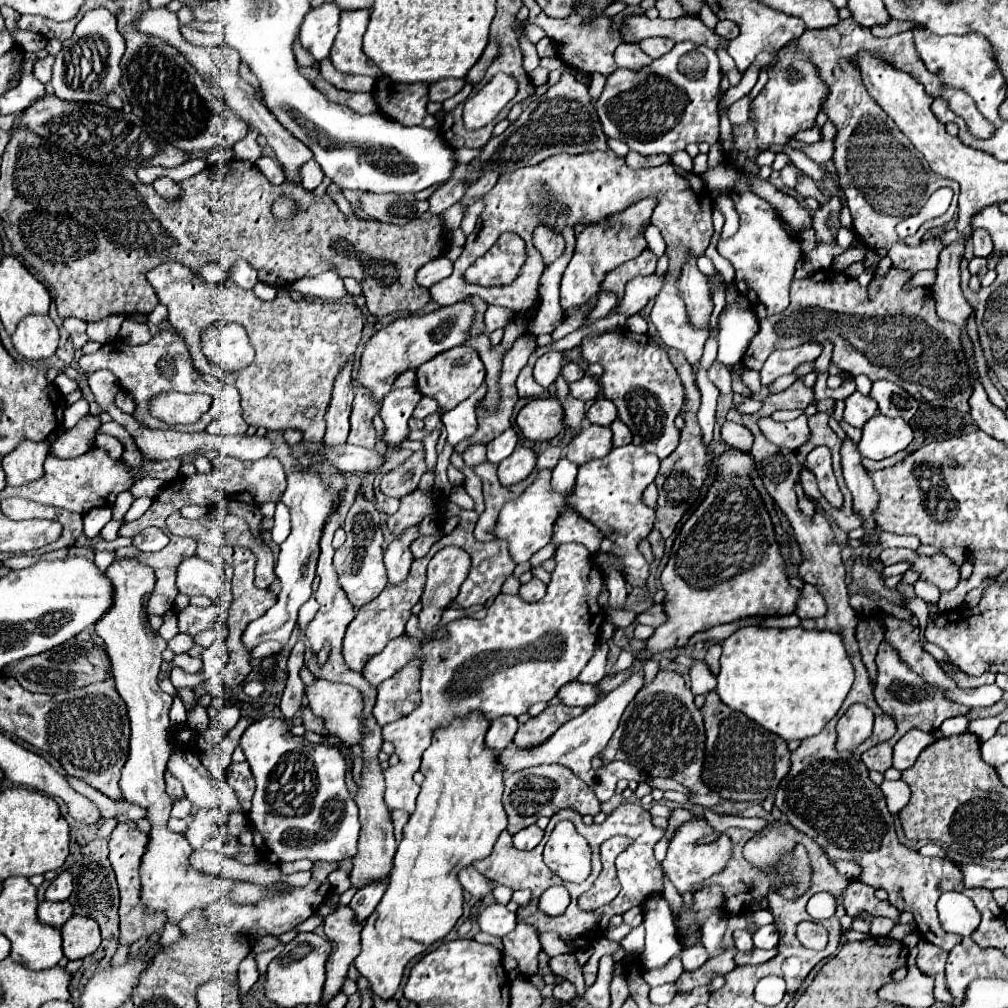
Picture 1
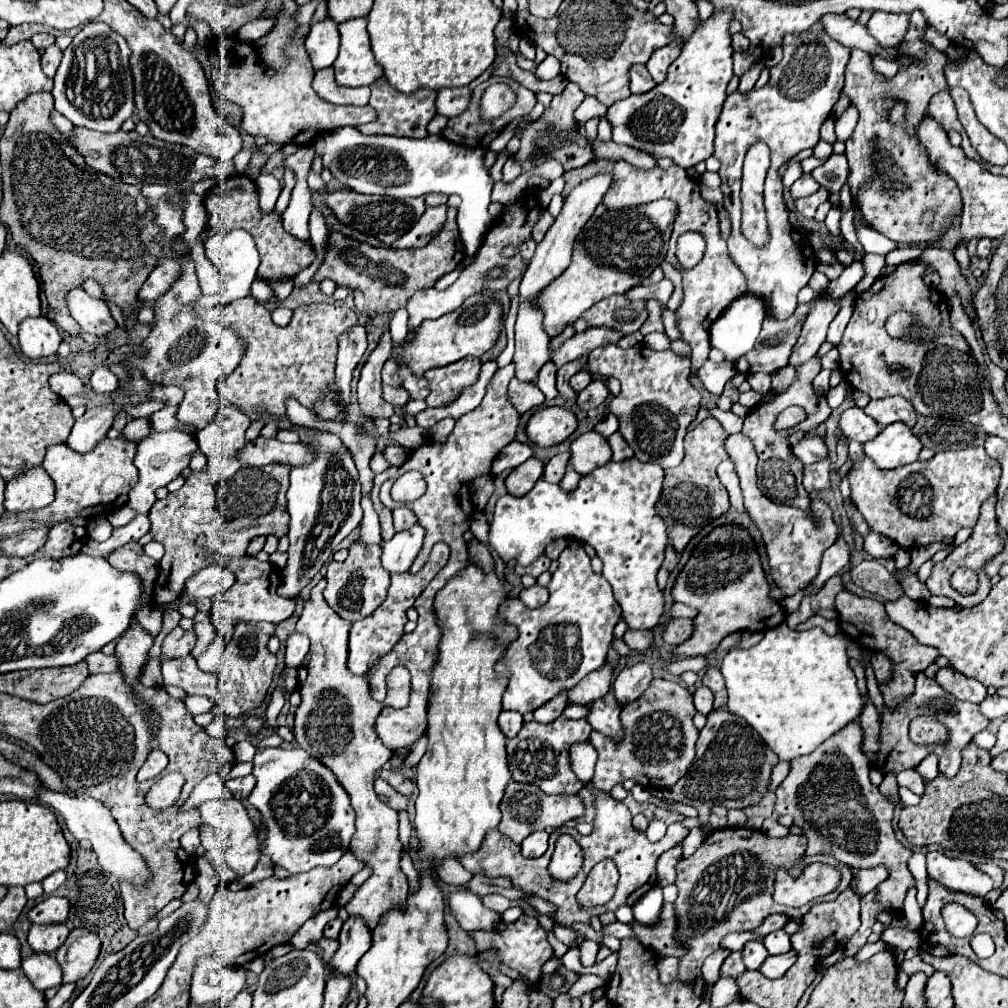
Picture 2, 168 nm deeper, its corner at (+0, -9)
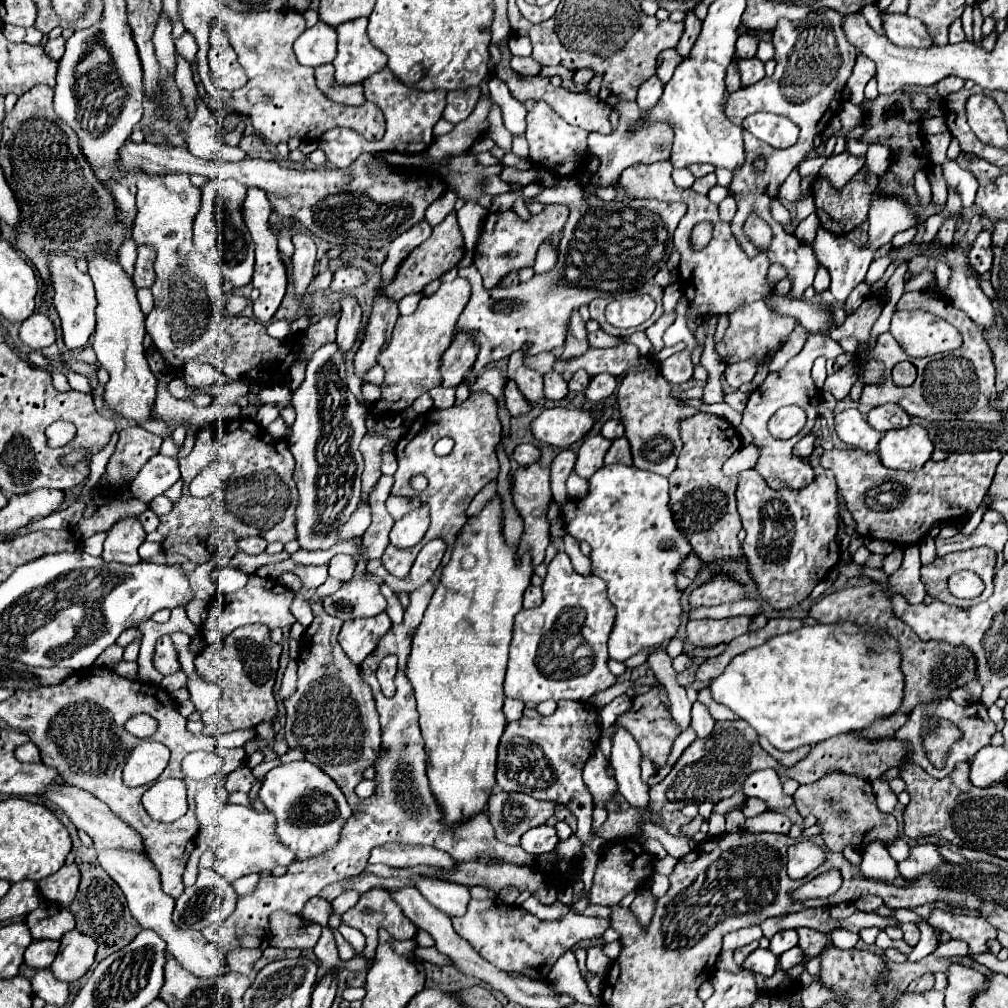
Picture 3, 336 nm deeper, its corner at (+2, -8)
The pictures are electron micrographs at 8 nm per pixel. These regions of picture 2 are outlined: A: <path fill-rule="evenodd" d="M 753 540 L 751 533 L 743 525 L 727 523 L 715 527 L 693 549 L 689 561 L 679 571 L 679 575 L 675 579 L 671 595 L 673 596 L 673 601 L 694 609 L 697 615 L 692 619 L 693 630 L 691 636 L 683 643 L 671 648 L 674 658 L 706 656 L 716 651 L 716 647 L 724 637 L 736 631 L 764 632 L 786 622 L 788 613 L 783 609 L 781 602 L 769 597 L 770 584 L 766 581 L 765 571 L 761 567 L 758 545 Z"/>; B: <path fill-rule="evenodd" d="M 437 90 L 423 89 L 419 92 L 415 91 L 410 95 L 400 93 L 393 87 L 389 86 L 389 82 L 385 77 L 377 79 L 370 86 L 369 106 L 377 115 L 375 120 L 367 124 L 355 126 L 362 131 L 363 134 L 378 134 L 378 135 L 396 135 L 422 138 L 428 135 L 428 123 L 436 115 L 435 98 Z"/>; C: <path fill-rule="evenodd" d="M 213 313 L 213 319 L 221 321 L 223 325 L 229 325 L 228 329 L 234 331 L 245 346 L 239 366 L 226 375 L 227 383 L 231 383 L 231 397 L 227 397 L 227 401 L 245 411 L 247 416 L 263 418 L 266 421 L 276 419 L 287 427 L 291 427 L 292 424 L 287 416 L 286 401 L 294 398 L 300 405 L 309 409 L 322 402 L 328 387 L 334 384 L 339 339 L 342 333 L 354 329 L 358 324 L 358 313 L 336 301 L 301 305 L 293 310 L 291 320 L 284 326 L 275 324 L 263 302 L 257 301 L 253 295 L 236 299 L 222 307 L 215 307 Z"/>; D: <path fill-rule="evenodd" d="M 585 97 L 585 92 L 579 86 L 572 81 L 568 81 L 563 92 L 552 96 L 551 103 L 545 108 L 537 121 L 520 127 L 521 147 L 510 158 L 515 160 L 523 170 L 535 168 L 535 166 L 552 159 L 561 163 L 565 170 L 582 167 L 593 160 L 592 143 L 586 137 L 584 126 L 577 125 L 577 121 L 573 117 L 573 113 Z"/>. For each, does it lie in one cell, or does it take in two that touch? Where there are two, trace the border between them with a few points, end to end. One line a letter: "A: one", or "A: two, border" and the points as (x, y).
A: one
B: one
C: one
D: one

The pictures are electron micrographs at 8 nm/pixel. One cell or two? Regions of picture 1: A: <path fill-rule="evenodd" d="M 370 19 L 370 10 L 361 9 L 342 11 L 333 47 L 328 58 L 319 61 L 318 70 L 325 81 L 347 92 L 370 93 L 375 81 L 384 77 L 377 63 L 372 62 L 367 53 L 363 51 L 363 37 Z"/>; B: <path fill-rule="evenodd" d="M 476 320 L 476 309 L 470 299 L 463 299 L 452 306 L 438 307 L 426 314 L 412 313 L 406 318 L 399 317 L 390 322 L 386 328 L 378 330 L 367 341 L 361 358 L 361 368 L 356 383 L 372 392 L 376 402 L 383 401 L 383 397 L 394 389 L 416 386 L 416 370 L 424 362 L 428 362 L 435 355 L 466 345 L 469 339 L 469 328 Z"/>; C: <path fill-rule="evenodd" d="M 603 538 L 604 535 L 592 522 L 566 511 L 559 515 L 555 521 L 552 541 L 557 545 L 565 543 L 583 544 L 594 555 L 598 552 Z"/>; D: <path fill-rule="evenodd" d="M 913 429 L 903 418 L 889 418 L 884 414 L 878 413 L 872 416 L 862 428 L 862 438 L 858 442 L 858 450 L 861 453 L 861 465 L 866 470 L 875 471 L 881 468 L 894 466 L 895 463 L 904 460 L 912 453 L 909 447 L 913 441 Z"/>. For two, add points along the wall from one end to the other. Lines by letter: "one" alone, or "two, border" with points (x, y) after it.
A: two, border (328, 58), (332, 65), (342, 73), (363, 74), (375, 80)
B: two, border (415, 371), (413, 369), (406, 369), (394, 381), (393, 387)
C: one
D: two, border (908, 449), (902, 449), (879, 460), (862, 457)

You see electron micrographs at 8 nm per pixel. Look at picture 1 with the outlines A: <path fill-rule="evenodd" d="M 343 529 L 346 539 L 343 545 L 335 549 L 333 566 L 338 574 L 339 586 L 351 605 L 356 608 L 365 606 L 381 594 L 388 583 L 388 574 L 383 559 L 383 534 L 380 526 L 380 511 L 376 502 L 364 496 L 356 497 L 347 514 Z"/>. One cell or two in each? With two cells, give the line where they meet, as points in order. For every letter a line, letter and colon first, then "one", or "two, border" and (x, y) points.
A: one

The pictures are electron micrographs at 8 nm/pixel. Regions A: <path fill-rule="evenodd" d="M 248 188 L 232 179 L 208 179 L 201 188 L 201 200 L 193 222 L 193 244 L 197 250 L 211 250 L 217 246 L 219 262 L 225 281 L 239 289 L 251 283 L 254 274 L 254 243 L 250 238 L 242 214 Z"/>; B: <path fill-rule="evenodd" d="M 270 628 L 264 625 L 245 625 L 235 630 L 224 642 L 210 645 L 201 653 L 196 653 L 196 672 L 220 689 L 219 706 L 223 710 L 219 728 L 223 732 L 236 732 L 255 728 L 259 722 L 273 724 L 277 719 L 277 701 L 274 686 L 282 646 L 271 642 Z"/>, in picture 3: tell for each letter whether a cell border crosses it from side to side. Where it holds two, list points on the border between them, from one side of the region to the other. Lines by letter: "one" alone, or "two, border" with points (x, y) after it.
A: one
B: one

